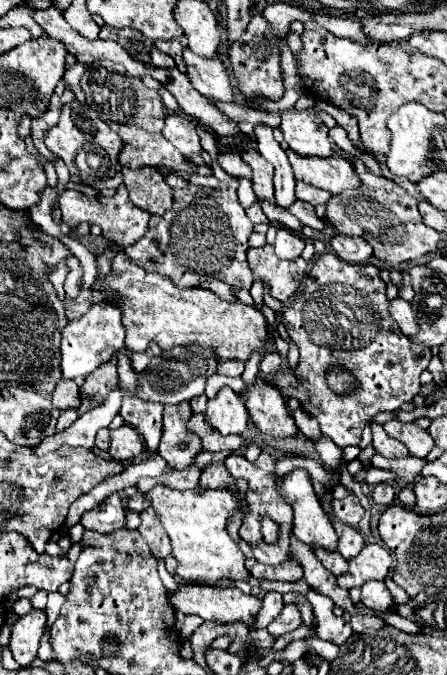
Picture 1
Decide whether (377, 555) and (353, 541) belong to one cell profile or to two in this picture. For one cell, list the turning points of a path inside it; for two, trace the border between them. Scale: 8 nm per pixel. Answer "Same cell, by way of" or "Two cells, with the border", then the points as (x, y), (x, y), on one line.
Two cells, with the border (347, 560), (351, 559), (352, 557), (355, 557), (364, 548), (365, 542), (367, 540)

